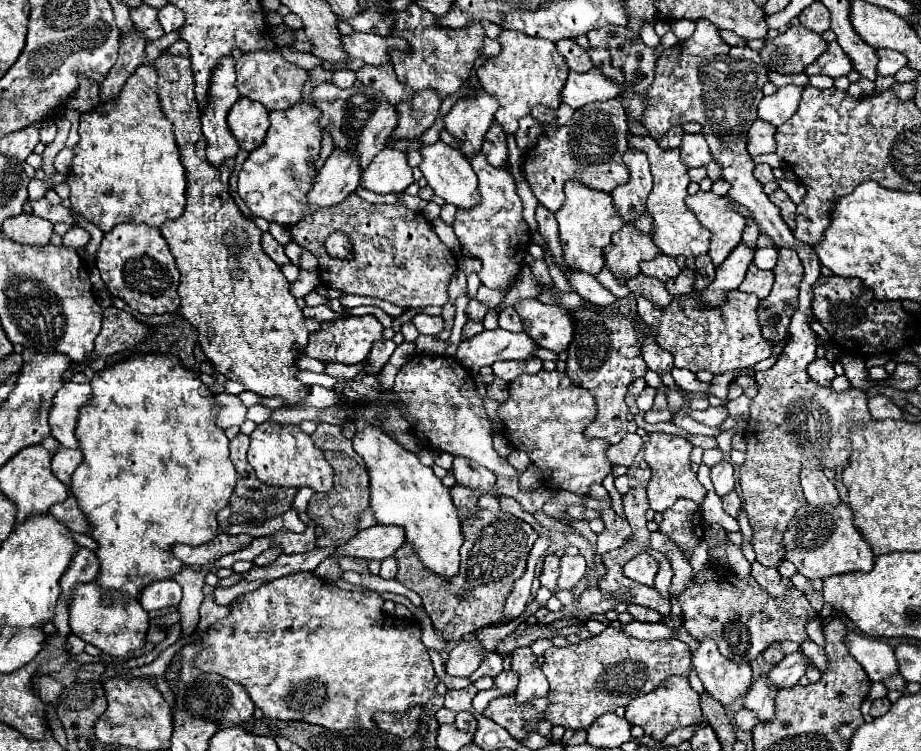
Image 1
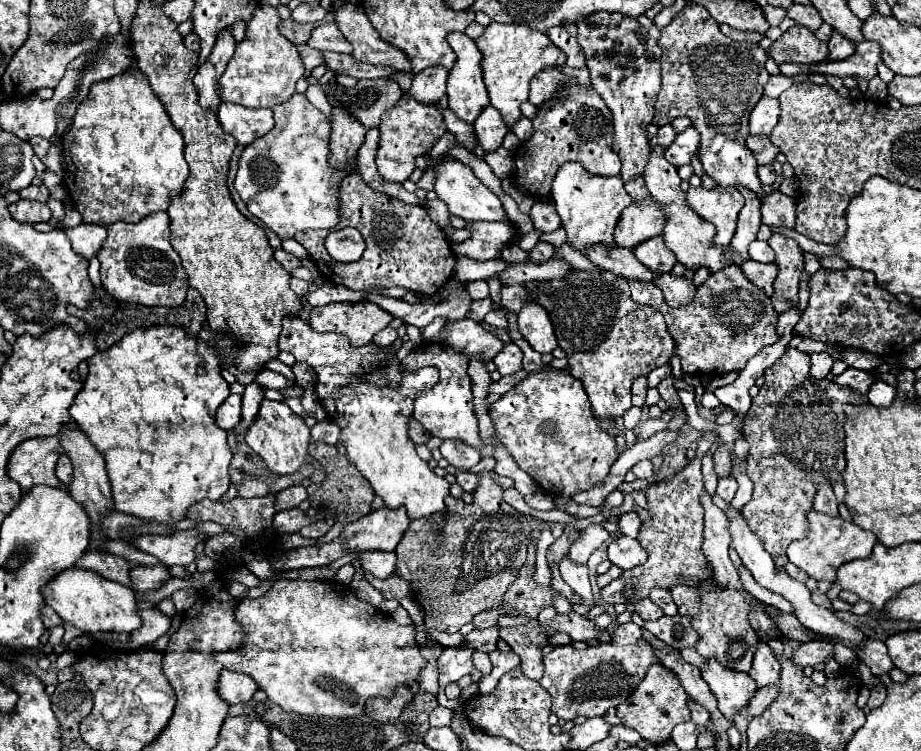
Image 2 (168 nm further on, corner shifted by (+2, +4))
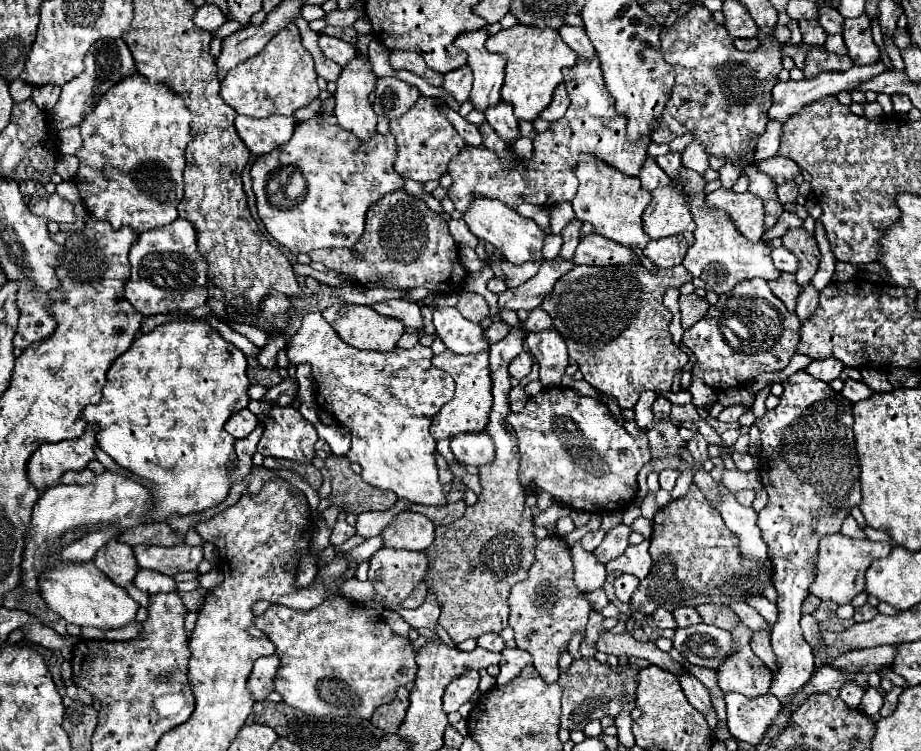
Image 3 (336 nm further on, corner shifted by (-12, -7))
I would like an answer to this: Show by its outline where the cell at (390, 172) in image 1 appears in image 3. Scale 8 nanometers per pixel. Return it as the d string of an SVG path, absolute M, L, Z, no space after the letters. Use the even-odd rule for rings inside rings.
M421 96L413 108L403 114L401 118L393 118L389 122L389 130L397 140L397 160L395 160L395 170L401 178L411 178L417 182L427 182L427 180L439 180L447 172L447 164L453 156L457 156L465 142L453 128L453 124L447 120L447 116L441 110L441 104L437 98L425 98Z

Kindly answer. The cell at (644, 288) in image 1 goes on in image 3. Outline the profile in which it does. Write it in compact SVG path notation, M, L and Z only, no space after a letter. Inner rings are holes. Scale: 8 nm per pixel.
M587 234L581 238L577 252L573 256L575 264L589 264L589 266L609 266L609 264L627 264L639 262L637 256L617 242L603 238L601 234Z

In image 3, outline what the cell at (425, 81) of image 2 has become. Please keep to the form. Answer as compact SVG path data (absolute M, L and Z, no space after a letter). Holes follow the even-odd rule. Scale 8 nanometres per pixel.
M465 64L465 66L457 68L457 70L451 70L451 72L445 76L443 90L447 90L457 102L465 102L465 100L469 98L471 84L473 84L471 68Z

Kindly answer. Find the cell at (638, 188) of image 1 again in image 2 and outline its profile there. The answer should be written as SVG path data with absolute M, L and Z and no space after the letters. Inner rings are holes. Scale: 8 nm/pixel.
M593 13L581 23L577 23L577 29L577 39L583 47L587 67L591 71L593 89L603 97L603 101L613 113L613 151L621 157L623 163L619 175L625 183L633 181L635 177L643 175L651 153L645 129L653 119L653 105L659 93L661 49L657 41L653 41L639 23L633 23L633 19L617 13Z

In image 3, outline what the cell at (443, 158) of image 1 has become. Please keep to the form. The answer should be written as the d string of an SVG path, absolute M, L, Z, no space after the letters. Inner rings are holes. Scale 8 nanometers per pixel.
M475 198L475 202L471 202L469 210L465 212L463 218L469 226L469 230L479 238L485 240L489 244L493 244L507 262L511 262L513 266L525 264L525 262L539 262L543 260L543 240L545 240L545 232L543 228L539 228L535 224L535 220L525 218L521 214L517 214L513 208L503 206L503 202L499 200L489 200L489 198Z

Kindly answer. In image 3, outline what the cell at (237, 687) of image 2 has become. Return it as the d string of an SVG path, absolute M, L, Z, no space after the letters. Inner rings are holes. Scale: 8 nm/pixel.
M271 654L271 656L263 656L253 664L253 672L249 676L249 690L253 694L253 700L265 700L265 696L269 692L275 690L273 686L273 678L277 674L279 668L279 656Z

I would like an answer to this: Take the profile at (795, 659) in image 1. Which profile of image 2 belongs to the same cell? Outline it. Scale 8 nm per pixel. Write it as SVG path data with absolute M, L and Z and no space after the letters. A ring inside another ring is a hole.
M817 639L817 641L809 641L809 643L803 643L803 645L795 647L791 661L795 665L801 665L801 667L807 667L807 665L815 667L817 663L823 663L829 655L833 655L831 645L827 641Z

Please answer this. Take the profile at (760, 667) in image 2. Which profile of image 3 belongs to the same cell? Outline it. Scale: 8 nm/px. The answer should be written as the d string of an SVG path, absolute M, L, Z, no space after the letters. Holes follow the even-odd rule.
M765 630L753 632L749 644L751 644L755 656L759 656L771 672L775 672L775 654L773 654L771 644L769 644L769 632L765 632Z

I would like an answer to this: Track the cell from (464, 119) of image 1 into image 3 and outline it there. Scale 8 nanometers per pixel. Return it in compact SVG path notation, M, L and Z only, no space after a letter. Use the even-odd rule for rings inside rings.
M487 26L473 32L463 32L455 38L455 46L465 50L469 56L469 66L473 70L473 90L471 102L477 110L487 110L501 100L501 86L503 86L503 70L505 70L505 56L493 54L485 48L485 40L489 36Z

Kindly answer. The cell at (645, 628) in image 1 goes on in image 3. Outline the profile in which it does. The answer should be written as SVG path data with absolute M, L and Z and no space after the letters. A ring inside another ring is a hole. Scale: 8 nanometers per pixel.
M695 624L691 628L677 628L675 638L673 638L673 648L677 648L681 652L681 656L695 666L701 668L711 668L717 670L733 652L733 636L727 630L721 630L717 626L709 626L709 624Z

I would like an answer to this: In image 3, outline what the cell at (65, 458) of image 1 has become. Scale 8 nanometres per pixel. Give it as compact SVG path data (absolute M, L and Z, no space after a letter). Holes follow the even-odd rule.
M85 468L85 470L79 470L79 472L65 472L61 476L61 484L91 484L95 478L95 474Z

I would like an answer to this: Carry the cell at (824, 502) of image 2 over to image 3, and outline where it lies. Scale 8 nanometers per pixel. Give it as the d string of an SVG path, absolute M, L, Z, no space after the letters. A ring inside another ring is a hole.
M847 516L845 522L843 522L843 528L841 528L841 534L843 536L849 536L849 538L865 538L865 532L859 530L857 522L853 516Z

